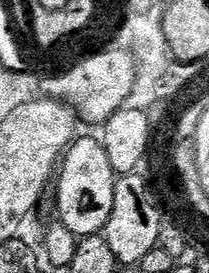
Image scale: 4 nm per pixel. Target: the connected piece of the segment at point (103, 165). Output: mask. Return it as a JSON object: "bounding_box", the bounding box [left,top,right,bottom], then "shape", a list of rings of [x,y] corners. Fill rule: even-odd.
{"bounding_box":[58,135,117,238],"shape":[[[95,135],[76,137],[64,153],[58,174],[58,219],[78,238],[100,235],[110,219],[117,173],[102,141]]]}

